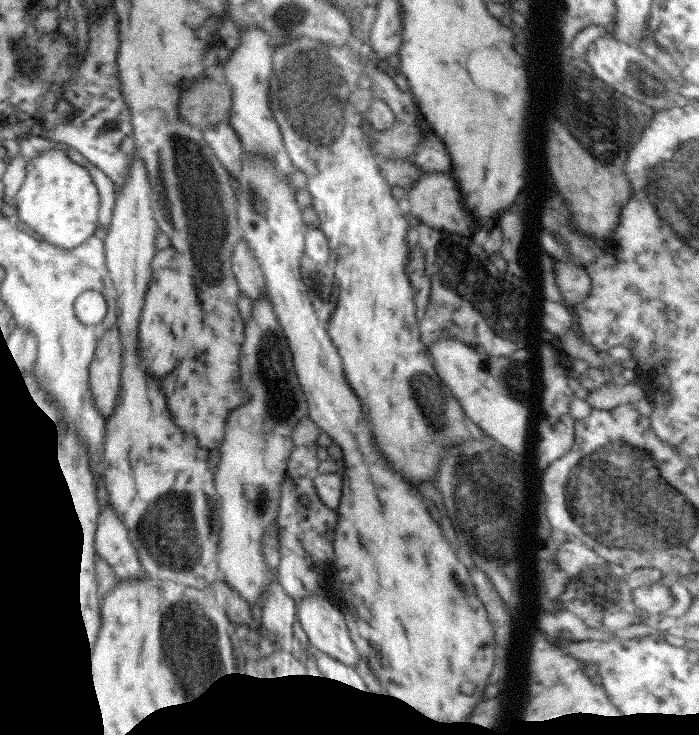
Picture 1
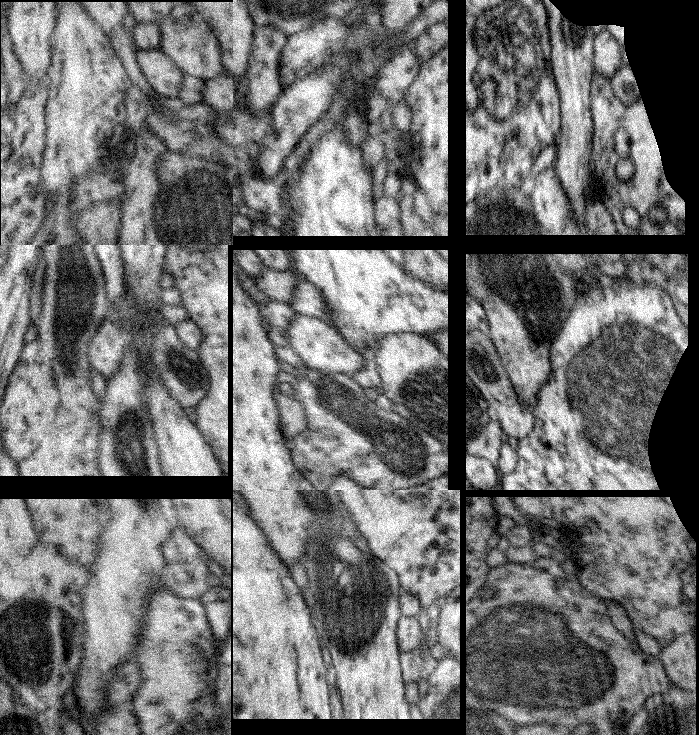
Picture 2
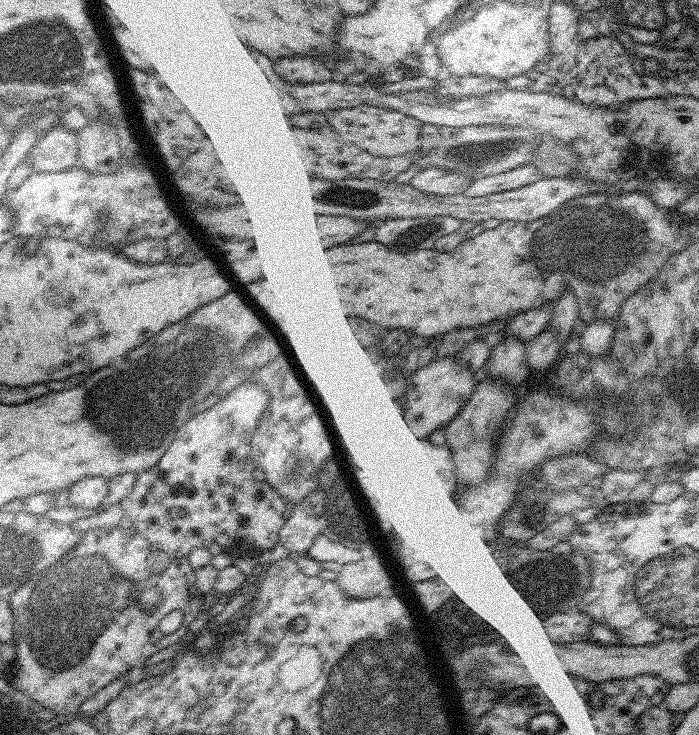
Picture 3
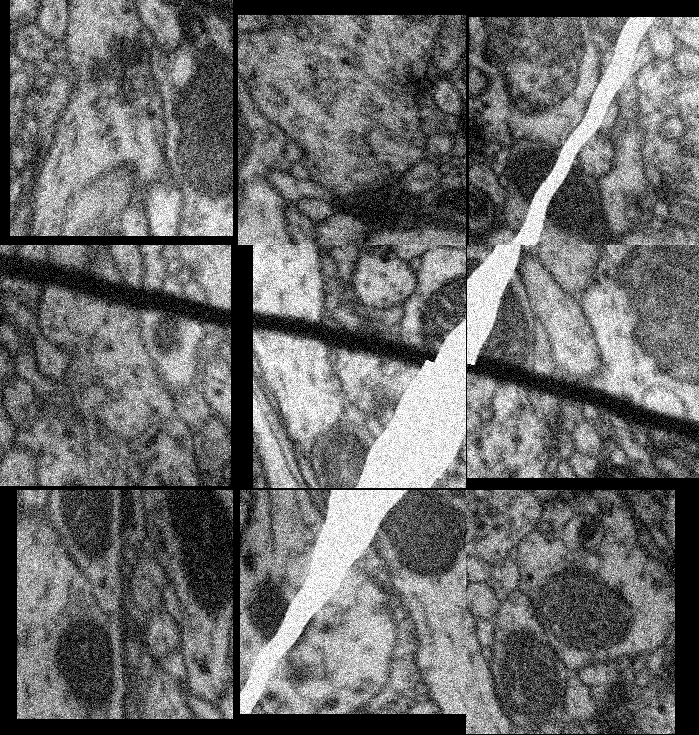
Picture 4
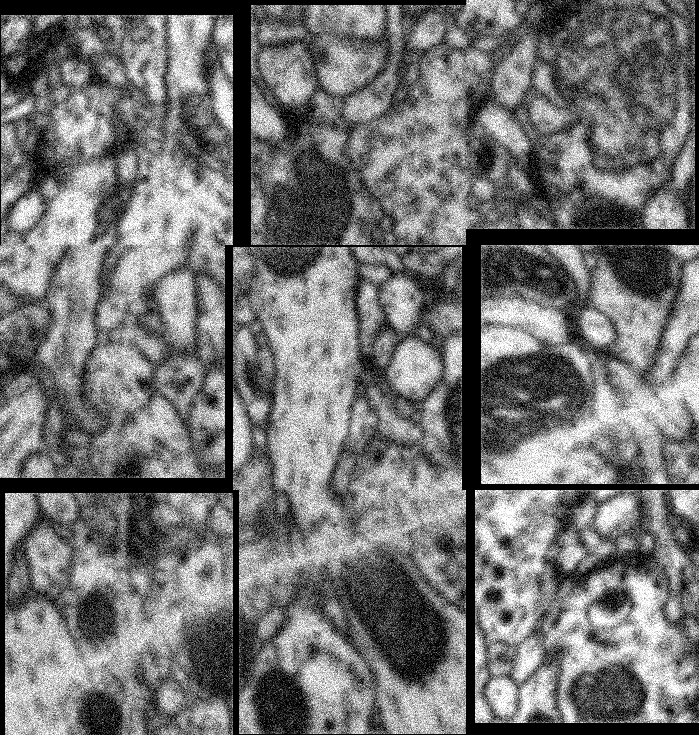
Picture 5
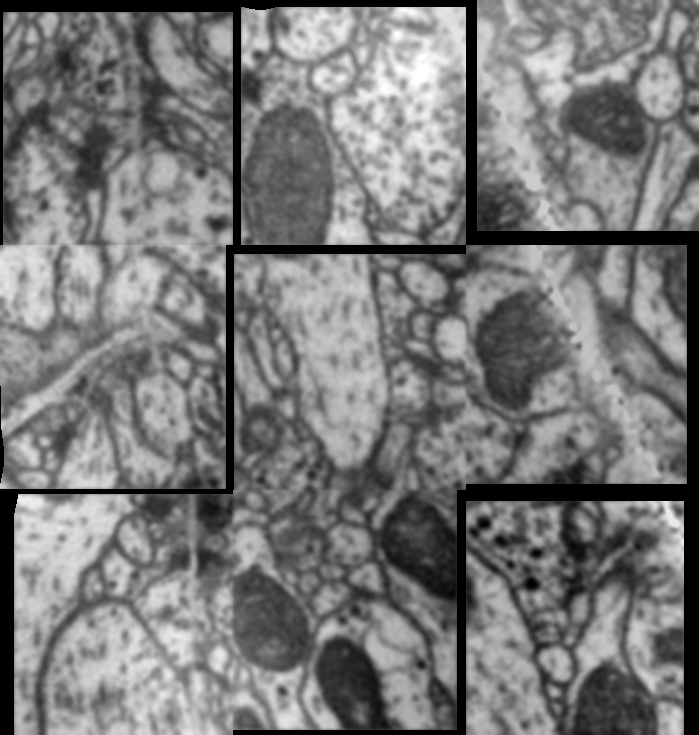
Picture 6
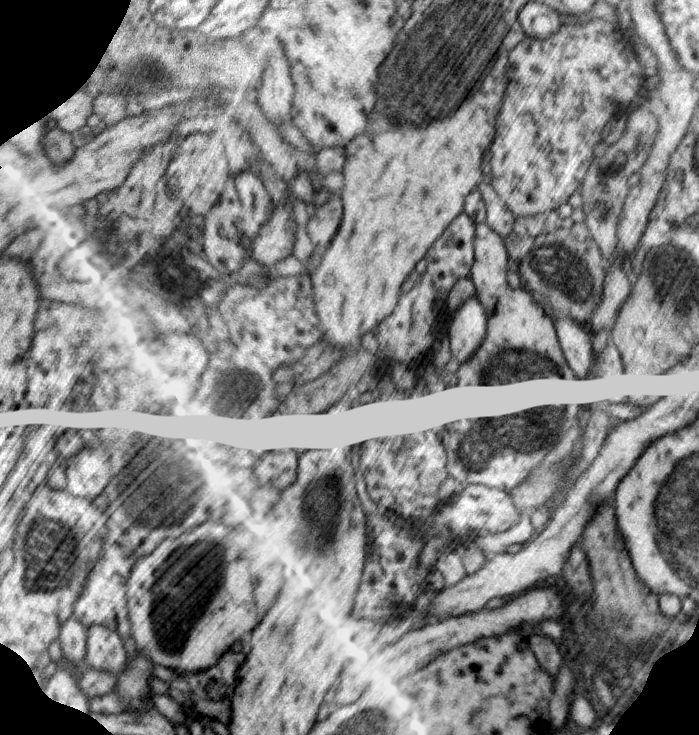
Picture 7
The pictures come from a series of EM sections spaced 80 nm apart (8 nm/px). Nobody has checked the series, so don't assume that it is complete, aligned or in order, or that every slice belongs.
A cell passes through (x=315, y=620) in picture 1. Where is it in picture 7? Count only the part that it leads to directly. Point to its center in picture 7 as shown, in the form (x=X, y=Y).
(x=106, y=653)

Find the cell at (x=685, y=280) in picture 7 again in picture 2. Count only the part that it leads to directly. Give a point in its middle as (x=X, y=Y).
(x=525, y=298)

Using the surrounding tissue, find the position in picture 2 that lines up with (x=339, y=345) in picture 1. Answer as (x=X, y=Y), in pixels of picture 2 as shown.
(x=210, y=440)

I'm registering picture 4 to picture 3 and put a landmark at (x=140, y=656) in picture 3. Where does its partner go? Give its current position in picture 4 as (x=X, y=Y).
(x=631, y=537)

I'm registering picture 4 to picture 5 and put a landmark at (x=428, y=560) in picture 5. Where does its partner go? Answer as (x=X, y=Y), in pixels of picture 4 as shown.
(x=459, y=482)

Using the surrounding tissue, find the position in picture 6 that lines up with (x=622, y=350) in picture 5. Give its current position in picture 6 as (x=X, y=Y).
(x=577, y=251)

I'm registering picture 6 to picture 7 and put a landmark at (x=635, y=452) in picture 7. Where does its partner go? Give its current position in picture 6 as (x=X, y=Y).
(x=627, y=271)

